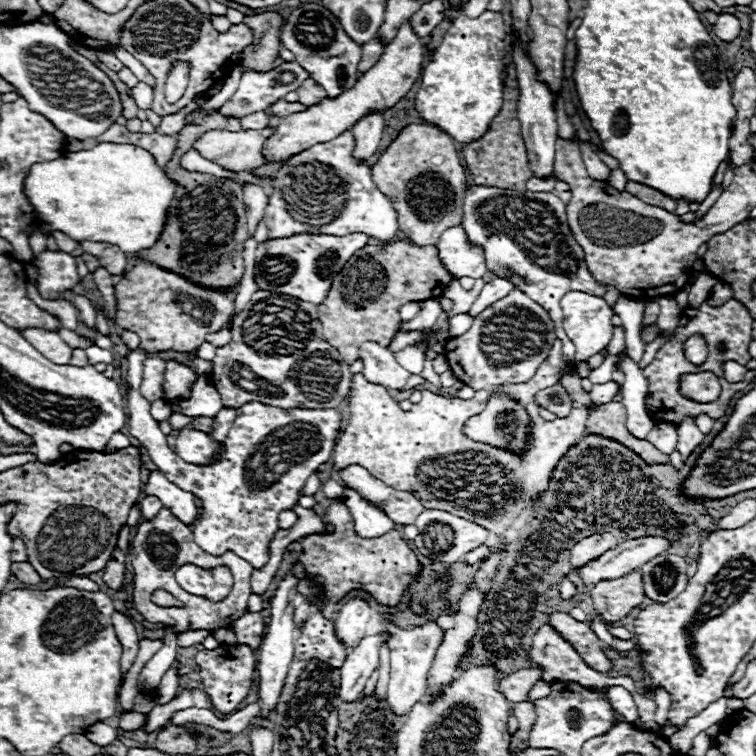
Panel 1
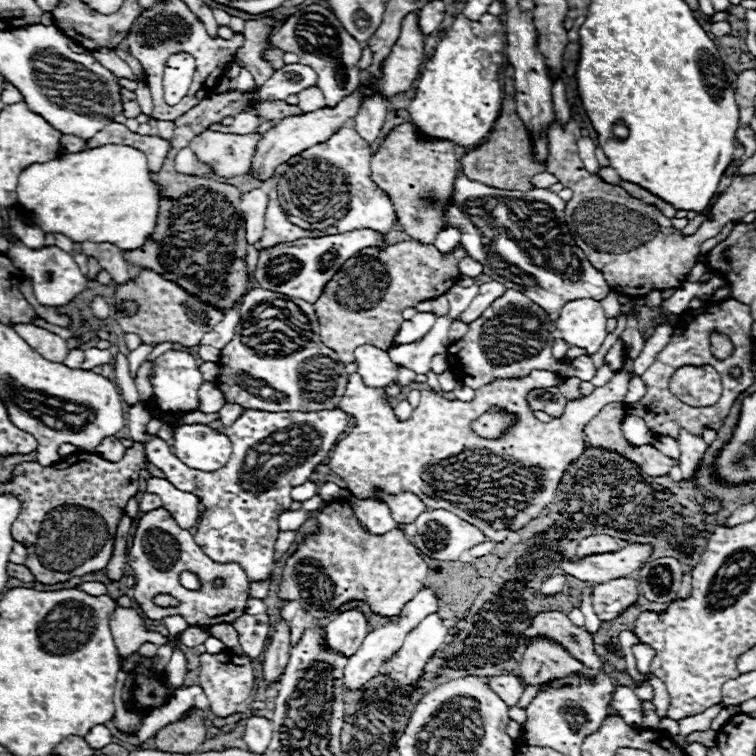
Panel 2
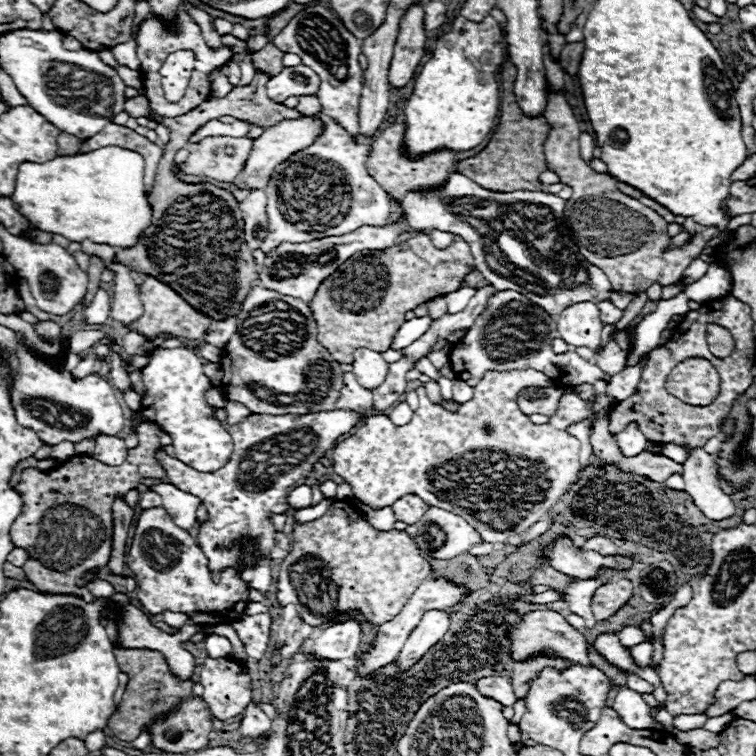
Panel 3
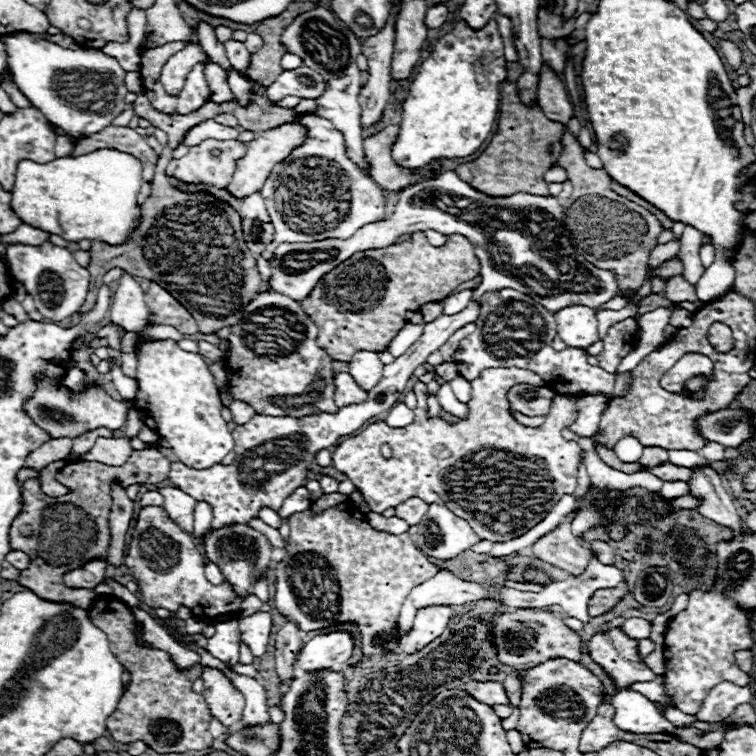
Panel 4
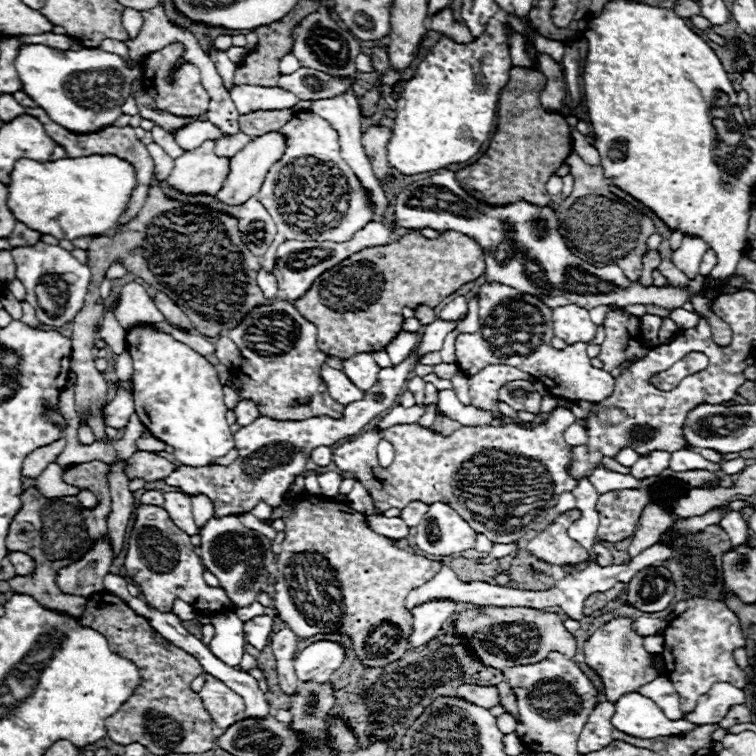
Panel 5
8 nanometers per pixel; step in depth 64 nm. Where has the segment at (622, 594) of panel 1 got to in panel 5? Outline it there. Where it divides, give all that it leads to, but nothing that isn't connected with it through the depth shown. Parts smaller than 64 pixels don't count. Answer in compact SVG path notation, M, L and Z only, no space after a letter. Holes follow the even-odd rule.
M616 584L614 588L610 588L606 592L596 592L594 596L588 596L584 602L584 616L592 616L592 612L602 610L608 602L616 600L622 590L624 590L624 584Z

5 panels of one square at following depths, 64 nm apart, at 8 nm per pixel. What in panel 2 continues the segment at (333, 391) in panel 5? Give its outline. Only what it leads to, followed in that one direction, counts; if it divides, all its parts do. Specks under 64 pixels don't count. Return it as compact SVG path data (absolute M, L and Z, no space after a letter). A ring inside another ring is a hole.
M660 326L654 336L646 340L640 356L634 360L632 372L622 370L590 396L568 400L564 414L552 422L538 422L526 406L526 392L560 384L558 376L544 370L534 370L524 378L494 380L478 388L470 402L448 402L422 390L420 406L406 422L394 418L390 404L380 398L380 390L364 386L358 374L350 374L338 408L354 418L354 428L334 446L328 466L344 478L346 488L356 498L378 500L376 488L384 494L414 492L426 506L446 508L486 532L488 540L502 542L508 532L524 528L554 500L566 468L580 458L584 426L602 410L602 406L624 400L630 376L642 376L654 362L654 354L658 354L670 338L672 326ZM492 406L516 414L518 420L502 432L500 438L488 440L476 436L470 424Z

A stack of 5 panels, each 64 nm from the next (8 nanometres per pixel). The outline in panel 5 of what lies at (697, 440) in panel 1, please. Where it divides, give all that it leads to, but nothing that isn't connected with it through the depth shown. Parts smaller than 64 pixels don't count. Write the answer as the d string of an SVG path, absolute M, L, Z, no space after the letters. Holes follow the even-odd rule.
M730 512L730 514L726 514L726 516L722 518L720 526L728 532L730 542L732 542L734 548L738 548L738 546L750 542L748 524L746 524L746 520L742 518L742 514L738 514L738 512Z

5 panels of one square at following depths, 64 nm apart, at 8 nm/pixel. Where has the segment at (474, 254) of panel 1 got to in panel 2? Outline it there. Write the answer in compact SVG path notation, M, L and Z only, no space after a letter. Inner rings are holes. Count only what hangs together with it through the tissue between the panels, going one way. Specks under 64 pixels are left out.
M456 228L440 230L438 236L436 236L436 240L434 240L434 246L440 252L448 252L450 248L456 248L456 244L460 244L460 232ZM468 256L468 258L464 258L464 260L460 262L460 272L462 272L462 276L476 278L478 274L482 274L482 266L480 266L476 260L472 260L472 258Z

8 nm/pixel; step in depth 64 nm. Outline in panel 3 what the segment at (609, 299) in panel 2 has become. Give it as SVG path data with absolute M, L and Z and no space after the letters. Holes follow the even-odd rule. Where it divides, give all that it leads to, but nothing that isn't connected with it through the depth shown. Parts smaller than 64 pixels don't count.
M609 300L598 303L598 308L603 325L616 324L623 315L623 311L615 307Z

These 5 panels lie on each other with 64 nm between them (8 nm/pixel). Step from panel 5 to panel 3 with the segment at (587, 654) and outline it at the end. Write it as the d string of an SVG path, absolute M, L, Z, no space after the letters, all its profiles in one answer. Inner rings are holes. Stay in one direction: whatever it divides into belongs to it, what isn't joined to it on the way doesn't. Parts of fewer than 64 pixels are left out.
M600 634L594 640L594 650L612 666L616 666L618 670L624 670L626 674L636 674L640 678L644 678L646 682L650 682L654 686L653 696L658 702L665 705L666 692L658 678L658 674L652 668L640 668L636 666L630 650L626 646L620 644L618 634Z

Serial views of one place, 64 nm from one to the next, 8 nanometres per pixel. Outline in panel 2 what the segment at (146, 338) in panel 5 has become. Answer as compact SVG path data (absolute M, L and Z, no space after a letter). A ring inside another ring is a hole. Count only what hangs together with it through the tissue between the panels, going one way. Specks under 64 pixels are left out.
M168 350L162 356L158 356L150 372L150 382L154 390L152 398L148 400L148 408L152 412L160 412L160 416L184 416L188 412L198 410L198 390L204 384L204 378L200 374L200 366L196 364L190 352ZM208 424L172 426L176 456L190 468L216 470L222 468L232 452L228 436Z

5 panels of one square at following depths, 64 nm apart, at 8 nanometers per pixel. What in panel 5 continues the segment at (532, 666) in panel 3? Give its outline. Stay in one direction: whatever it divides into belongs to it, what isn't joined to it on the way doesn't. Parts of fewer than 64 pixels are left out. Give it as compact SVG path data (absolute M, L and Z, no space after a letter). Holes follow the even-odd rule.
M498 684L498 696L500 696L500 706L506 710L506 714L512 714L518 722L518 708L516 708L516 696L512 694L508 684Z

